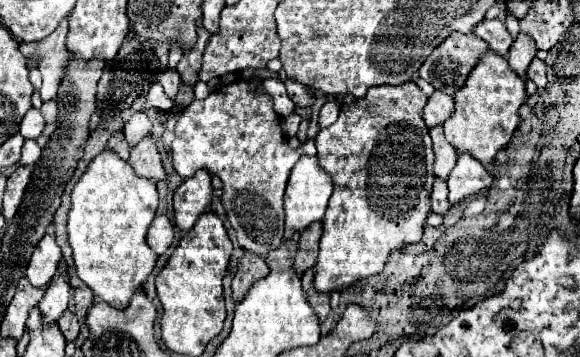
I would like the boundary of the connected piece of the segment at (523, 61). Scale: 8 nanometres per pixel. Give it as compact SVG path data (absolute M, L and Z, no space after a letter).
M518 34L518 38L514 40L510 52L508 52L508 64L510 68L518 74L518 76L526 76L526 68L530 66L532 58L536 56L536 44L530 36L526 34Z

